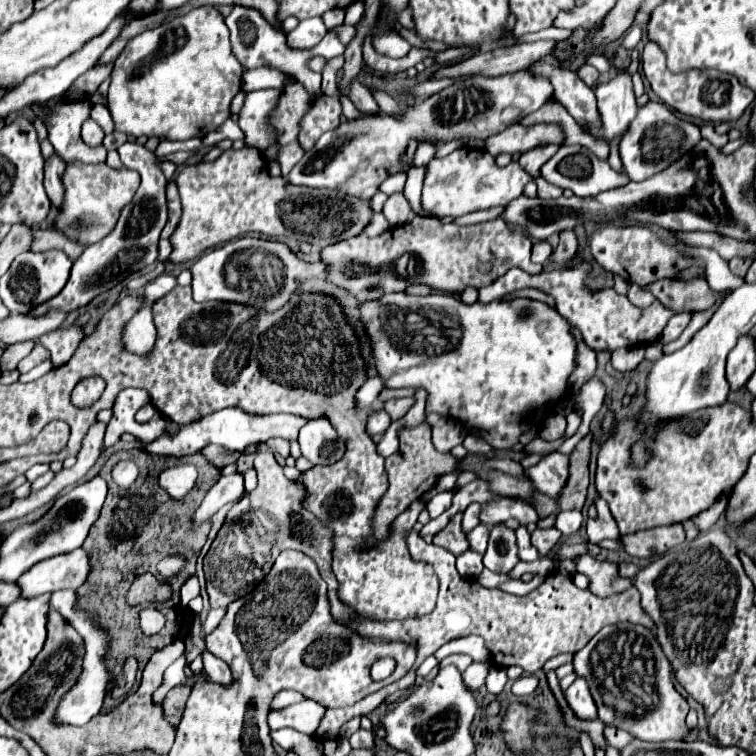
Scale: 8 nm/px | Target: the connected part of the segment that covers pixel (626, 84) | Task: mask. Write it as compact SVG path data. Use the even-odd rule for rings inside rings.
M622 70L608 84L598 86L596 100L604 122L604 134L608 134L608 142L614 136L622 136L628 128L628 122L632 122L638 112L628 72Z

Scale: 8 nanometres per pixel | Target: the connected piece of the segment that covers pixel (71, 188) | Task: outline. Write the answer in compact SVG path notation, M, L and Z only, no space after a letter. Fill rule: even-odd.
M68 162L62 174L64 184L64 200L60 206L60 214L54 218L54 228L62 232L66 238L78 242L80 246L92 246L100 242L118 222L120 210L134 198L140 186L140 174L126 166L110 168L108 164L84 164L84 162Z

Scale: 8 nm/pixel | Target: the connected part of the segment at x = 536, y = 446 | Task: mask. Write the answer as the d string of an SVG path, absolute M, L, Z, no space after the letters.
M536 438L534 442L530 442L528 446L526 446L526 454L532 454L532 452L538 452L538 454L544 454L544 452L554 452L562 442L566 439L560 438L551 442L544 442L544 440L540 440L540 438Z

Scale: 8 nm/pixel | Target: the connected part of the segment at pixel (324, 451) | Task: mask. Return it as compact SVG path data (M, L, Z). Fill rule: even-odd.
M326 418L308 420L308 424L300 430L298 442L302 456L308 458L312 464L334 464L346 452L344 440L338 438L336 430Z

